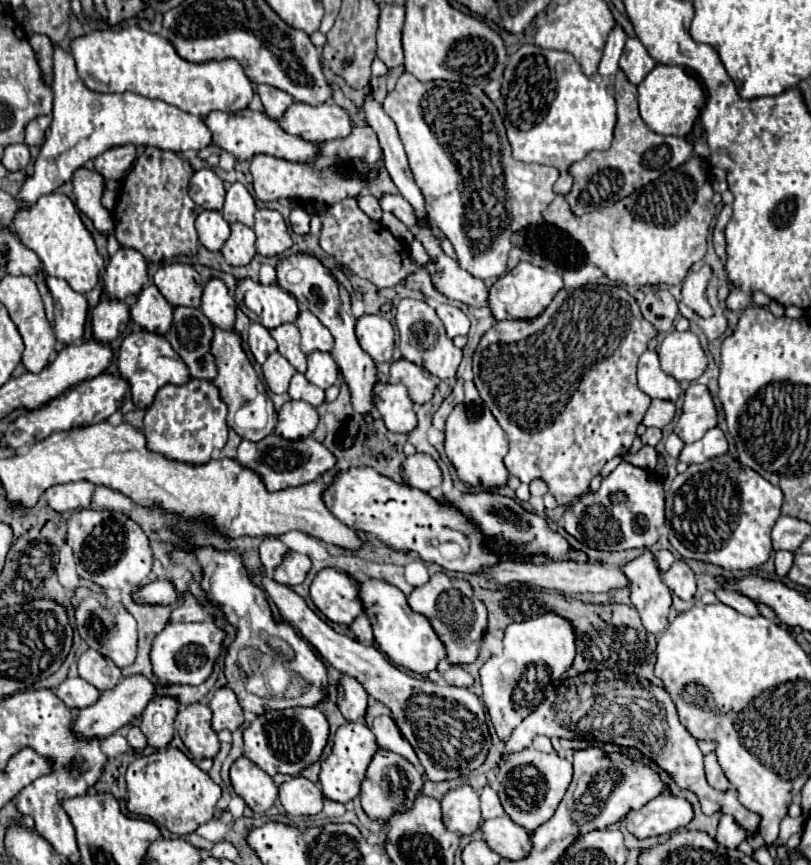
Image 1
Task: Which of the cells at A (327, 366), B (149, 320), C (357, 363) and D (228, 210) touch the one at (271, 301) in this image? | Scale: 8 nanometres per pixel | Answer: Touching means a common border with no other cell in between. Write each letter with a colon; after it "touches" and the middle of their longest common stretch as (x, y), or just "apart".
A: apart
B: apart
C: touches (290, 294)
D: apart

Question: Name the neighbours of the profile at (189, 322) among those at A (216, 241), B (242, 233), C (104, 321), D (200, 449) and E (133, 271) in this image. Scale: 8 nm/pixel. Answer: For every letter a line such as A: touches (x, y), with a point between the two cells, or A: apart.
A: apart
B: apart
C: apart
D: touches (199, 378)
E: apart

